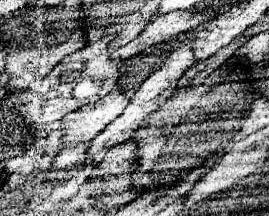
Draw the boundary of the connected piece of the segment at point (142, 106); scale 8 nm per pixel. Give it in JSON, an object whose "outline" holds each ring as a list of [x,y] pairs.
{"outline":[[[188,44],[176,46],[176,48],[168,54],[166,62],[164,62],[158,70],[154,70],[154,74],[138,88],[138,92],[132,96],[132,100],[130,100],[130,104],[126,106],[126,110],[122,112],[122,116],[116,118],[112,124],[108,124],[108,126],[100,132],[100,136],[94,138],[88,154],[90,154],[90,156],[98,156],[100,152],[104,152],[104,150],[108,150],[108,148],[112,148],[112,146],[116,146],[116,144],[130,140],[132,134],[134,134],[138,128],[148,126],[146,118],[148,118],[150,114],[154,114],[154,112],[160,110],[160,106],[162,106],[162,104],[174,94],[174,90],[180,86],[180,78],[182,78],[182,76],[186,74],[186,70],[192,68],[194,64],[196,64],[196,56],[194,56],[192,48],[190,48]]]}

